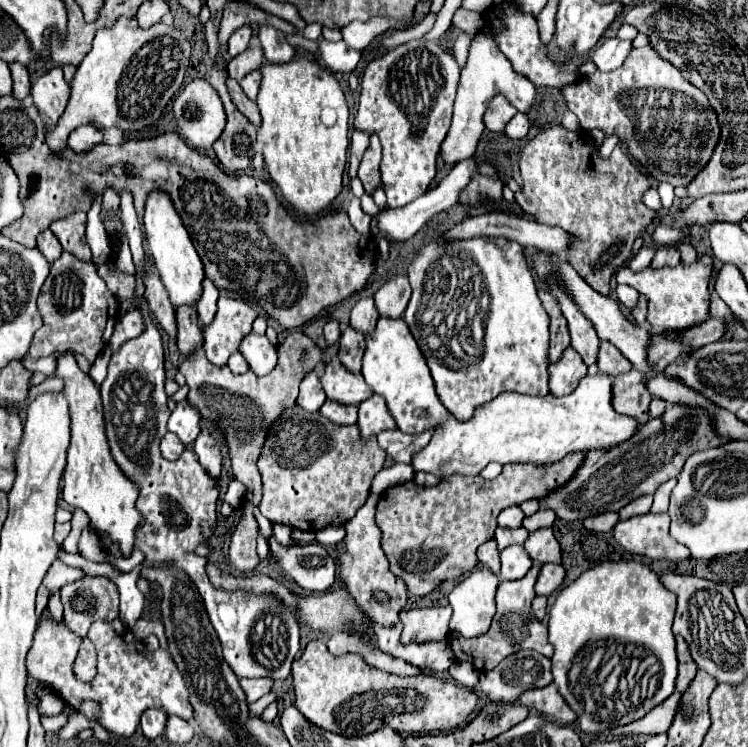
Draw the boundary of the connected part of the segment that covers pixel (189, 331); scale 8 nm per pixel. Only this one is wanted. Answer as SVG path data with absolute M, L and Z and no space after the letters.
M194 305L176 307L176 325L180 355L184 357L184 353L194 353L200 349L200 323Z

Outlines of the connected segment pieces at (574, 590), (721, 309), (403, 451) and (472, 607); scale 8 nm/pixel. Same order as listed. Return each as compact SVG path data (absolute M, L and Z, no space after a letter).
M606 560L598 563L596 567L584 571L576 581L572 581L568 587L564 587L550 613L548 613L548 643L554 647L554 655L552 655L552 677L554 683L558 685L560 695L566 699L566 703L576 711L576 715L580 719L588 719L586 717L586 709L580 703L580 700L572 695L572 691L568 689L568 671L572 667L572 659L574 655L586 645L586 643L594 643L594 641L622 641L622 643L636 643L642 645L644 649L652 651L662 667L660 673L660 685L654 693L654 697L650 697L648 701L642 703L641 709L639 707L633 712L629 711L626 715L621 717L617 722L617 726L626 725L632 721L636 721L650 710L656 707L658 703L662 703L664 699L668 699L674 693L674 679L676 679L676 669L678 669L678 661L676 661L676 645L674 645L674 633L672 633L672 621L674 621L674 611L676 611L676 595L672 591L668 591L664 585L660 585L658 575L651 571L647 565L638 563L633 560L620 560L618 562Z
M716 275L712 277L712 285L710 285L710 289L712 289L712 317L726 317L726 319L732 319L732 311L726 307L726 303L716 295L716 291L714 291L714 281L716 281Z
M400 429L382 431L378 435L378 445L396 461L396 463L410 463L412 453L420 451L424 445L428 445L434 429L426 429L418 437L412 437L408 433L402 433Z
M490 569L472 571L456 589L450 593L450 607L454 609L450 619L450 631L462 637L480 637L490 629L496 613L496 587L498 577Z

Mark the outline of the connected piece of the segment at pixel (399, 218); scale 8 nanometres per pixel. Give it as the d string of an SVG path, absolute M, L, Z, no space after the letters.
M474 159L462 161L460 165L452 167L452 169L438 181L436 187L432 185L432 187L428 189L428 193L424 193L424 197L418 197L416 201L408 203L406 207L386 209L386 211L378 213L376 219L378 219L378 223L380 223L380 229L382 229L384 233L388 233L390 237L394 237L396 241L406 241L406 239L410 239L410 237L416 235L416 233L422 229L422 225L426 225L432 217L436 217L436 215L440 215L440 213L446 213L452 205L458 203L458 193L468 185L468 181L470 181L470 177L472 177L474 173L476 173L476 163L474 163Z

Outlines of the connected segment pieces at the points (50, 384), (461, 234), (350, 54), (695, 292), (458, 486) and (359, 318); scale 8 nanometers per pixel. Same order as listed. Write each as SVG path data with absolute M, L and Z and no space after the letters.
M48 377L44 383L30 389L30 397L34 397L36 393L42 393L42 391L62 391L62 389L64 389L64 381L60 377Z
M494 211L476 215L476 217L468 217L460 225L448 229L448 233L446 233L448 239L464 239L464 237L480 237L480 235L506 237L506 239L518 241L524 247L536 247L540 251L548 251L548 253L554 253L554 255L560 255L560 257L566 257L568 245L572 241L572 237L568 237L568 233L564 233L558 227L550 227L550 225L536 223L532 219L520 219L520 217L512 217L512 215L506 215L506 213L494 213Z
M344 41L330 43L330 49L326 53L322 53L324 63L330 65L332 71L340 71L340 73L352 73L356 69L360 57L362 57L362 51L350 49Z
M704 255L692 265L678 265L678 267L660 267L652 269L646 267L642 273L634 273L632 269L624 267L616 273L618 285L630 285L634 289L642 289L642 295L648 301L648 333L652 337L662 335L666 331L686 331L690 327L702 325L710 317L710 277L712 277L714 261L712 257Z
M580 451L580 453L570 453L552 465L536 465L536 463L504 465L504 471L492 481L486 481L480 475L466 477L456 473L444 479L436 487L422 487L416 485L414 481L408 481L386 489L376 505L376 525L382 531L382 549L390 561L390 571L396 577L404 579L410 595L420 595L420 597L434 591L446 579L458 579L466 571L474 569L474 565L478 563L476 549L494 537L496 517L502 509L510 505L520 505L522 501L528 499L538 499L536 495L540 495L542 501L544 497L548 497L548 493L554 493L554 489L564 487L574 477L574 473L584 463L584 459L586 459L586 451Z
M364 297L360 299L354 309L352 309L352 317L350 317L350 325L356 325L356 329L360 329L360 333L368 335L376 321L378 321L378 309L376 309L376 303L372 297Z

